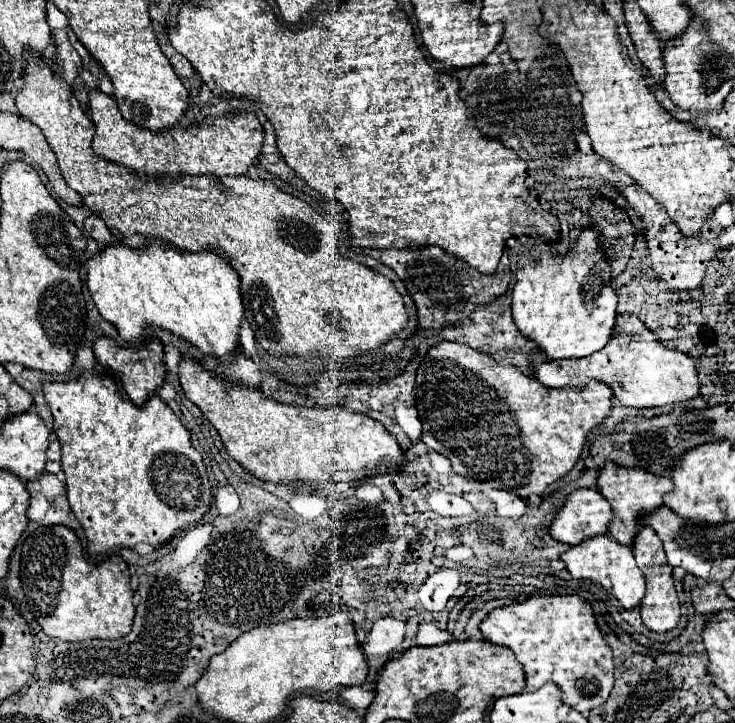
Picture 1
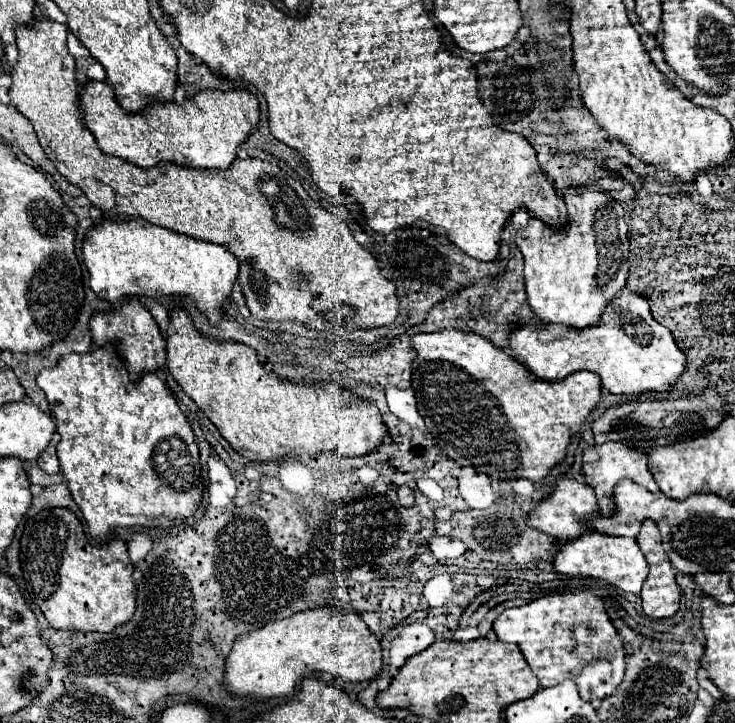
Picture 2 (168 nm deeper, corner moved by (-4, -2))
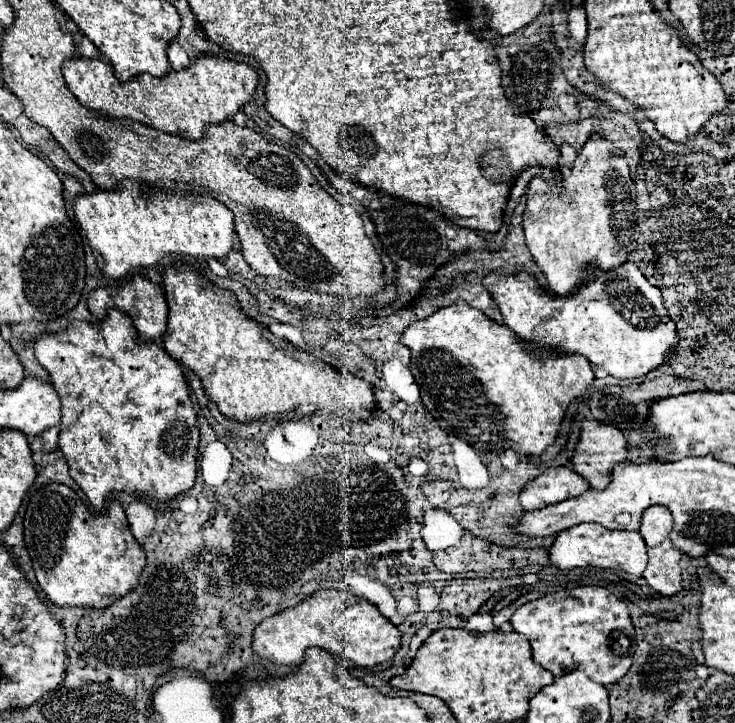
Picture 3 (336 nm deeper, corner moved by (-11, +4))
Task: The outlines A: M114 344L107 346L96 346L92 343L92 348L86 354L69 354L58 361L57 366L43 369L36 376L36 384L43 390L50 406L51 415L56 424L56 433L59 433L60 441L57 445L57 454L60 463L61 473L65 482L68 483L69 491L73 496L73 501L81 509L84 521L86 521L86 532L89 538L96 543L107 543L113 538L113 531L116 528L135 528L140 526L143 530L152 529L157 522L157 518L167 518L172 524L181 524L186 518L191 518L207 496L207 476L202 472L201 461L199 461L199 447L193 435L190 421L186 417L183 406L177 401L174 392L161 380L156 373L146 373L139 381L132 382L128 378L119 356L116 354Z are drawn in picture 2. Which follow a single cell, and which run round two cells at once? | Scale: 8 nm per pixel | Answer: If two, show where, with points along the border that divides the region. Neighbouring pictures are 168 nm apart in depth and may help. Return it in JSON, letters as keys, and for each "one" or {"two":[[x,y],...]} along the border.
{"A":"one"}

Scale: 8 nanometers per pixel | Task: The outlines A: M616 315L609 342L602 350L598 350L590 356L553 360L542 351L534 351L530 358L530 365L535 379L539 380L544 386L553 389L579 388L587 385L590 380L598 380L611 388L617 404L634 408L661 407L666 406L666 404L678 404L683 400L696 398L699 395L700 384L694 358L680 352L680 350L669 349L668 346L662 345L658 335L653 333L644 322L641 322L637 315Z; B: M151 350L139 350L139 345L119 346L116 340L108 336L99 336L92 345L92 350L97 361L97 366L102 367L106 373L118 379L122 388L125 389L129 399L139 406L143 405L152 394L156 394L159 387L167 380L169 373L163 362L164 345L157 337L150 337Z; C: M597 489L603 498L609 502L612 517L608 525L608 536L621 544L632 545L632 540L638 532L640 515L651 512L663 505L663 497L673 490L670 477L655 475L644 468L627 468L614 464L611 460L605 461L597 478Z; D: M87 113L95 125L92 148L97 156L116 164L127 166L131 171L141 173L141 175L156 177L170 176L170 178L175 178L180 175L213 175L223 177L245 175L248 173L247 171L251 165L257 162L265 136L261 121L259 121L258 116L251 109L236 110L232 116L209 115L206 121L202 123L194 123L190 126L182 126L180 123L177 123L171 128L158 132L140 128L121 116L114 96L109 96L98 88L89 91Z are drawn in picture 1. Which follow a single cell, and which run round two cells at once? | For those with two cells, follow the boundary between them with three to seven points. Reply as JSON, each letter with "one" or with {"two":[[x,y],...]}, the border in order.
{"A":"one","B":"one","C":"one","D":"one"}

